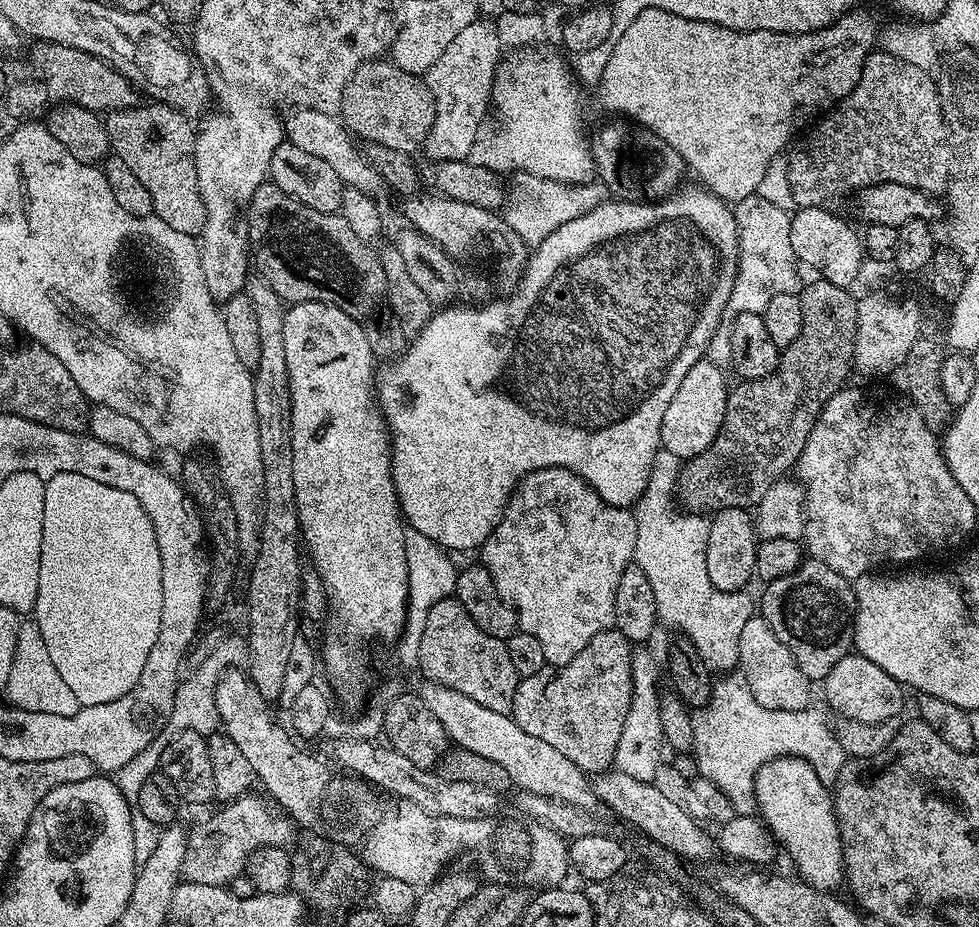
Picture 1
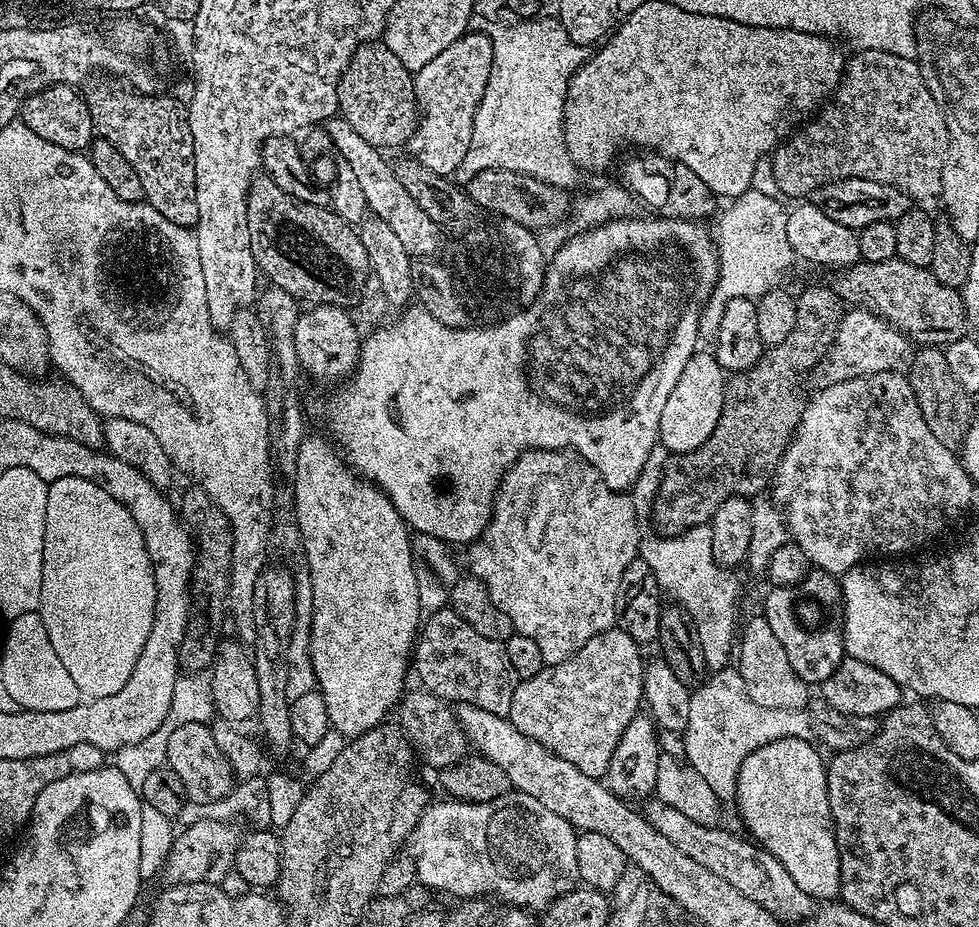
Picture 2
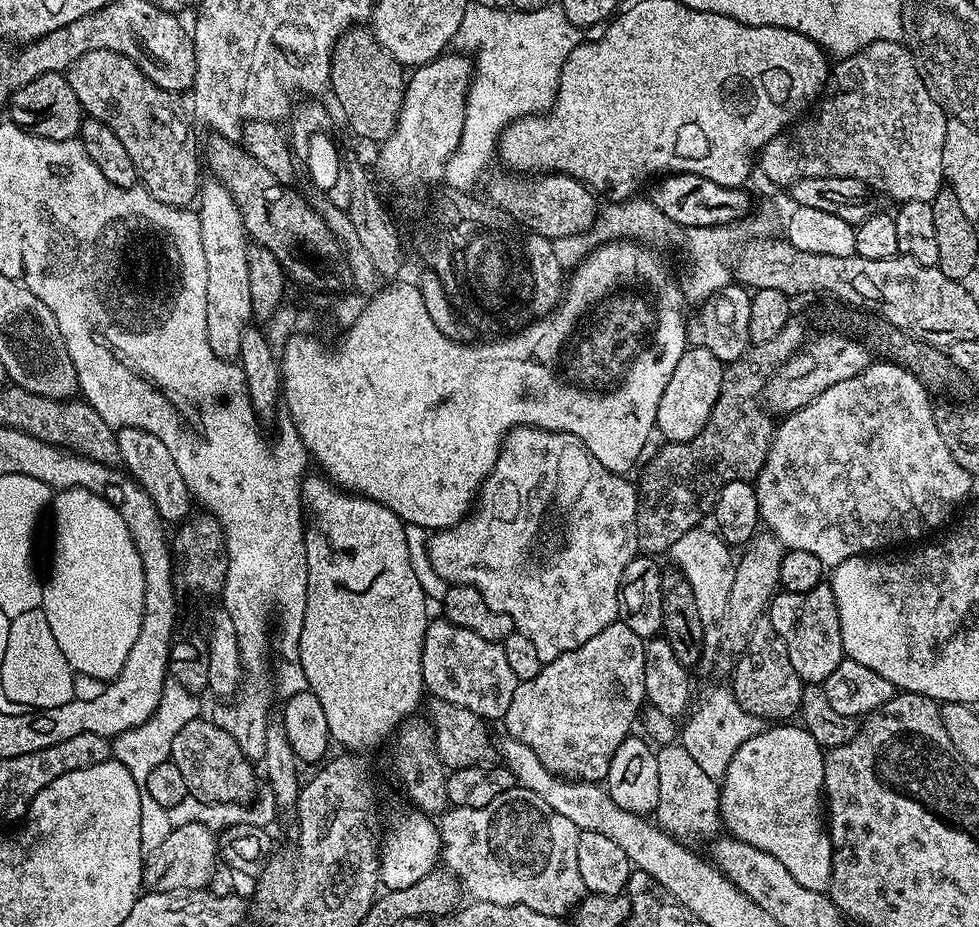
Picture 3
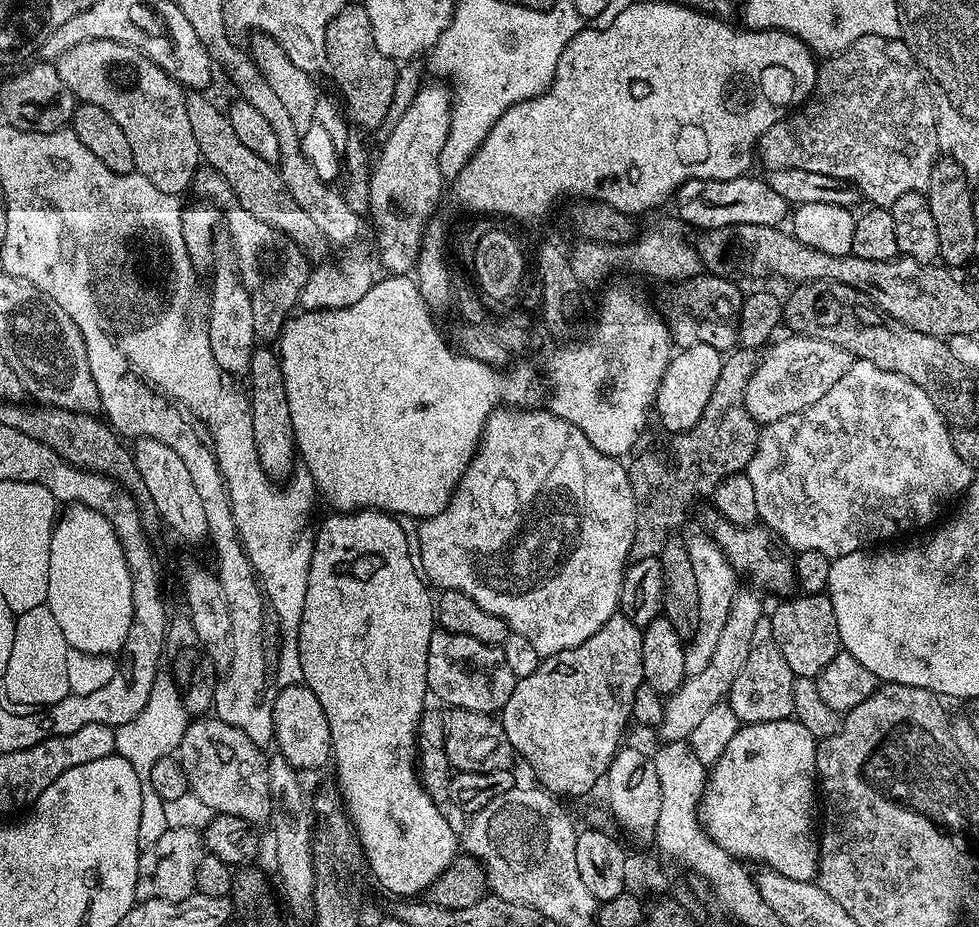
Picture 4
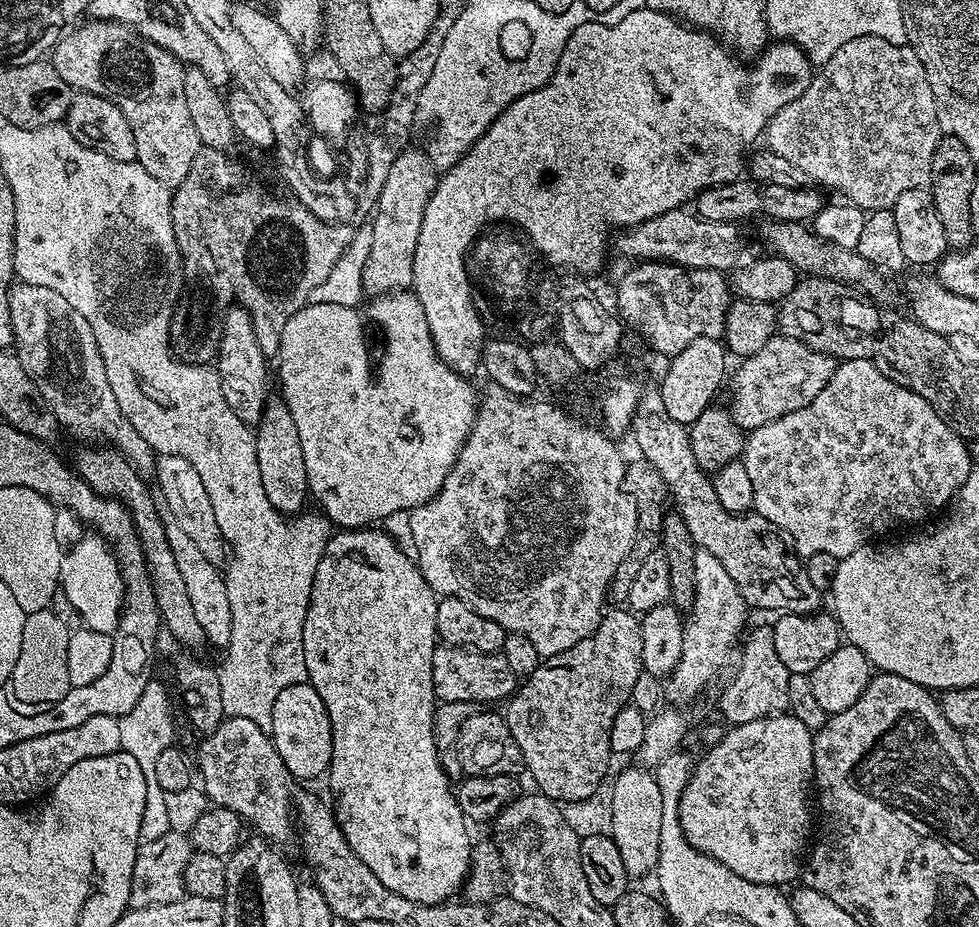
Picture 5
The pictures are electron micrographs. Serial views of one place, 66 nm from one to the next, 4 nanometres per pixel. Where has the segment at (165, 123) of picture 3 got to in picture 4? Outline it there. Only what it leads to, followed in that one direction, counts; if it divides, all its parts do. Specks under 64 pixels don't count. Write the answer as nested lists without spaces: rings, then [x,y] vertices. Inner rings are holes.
[[[113,40],[82,42],[66,50],[55,65],[79,103],[102,106],[122,126],[140,175],[171,196],[180,196],[193,187],[202,157],[198,142],[194,142],[194,130],[190,130],[185,89],[173,76],[167,76],[140,49]]]

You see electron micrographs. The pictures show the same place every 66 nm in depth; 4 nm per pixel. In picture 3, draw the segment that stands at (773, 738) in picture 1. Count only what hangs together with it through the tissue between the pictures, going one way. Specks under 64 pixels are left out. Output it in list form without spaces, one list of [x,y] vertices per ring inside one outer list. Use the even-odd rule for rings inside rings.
[[[727,685],[710,689],[700,704],[689,713],[688,722],[680,730],[680,744],[695,759],[704,773],[715,781],[723,779],[726,766],[742,743],[763,731],[764,724],[759,716],[742,709]]]

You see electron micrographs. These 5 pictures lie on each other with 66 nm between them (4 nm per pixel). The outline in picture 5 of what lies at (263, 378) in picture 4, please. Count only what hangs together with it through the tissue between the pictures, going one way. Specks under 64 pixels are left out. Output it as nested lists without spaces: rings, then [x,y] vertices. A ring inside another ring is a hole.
[[[269,395],[262,410],[262,418],[255,425],[256,453],[258,454],[258,474],[262,474],[262,490],[270,498],[281,514],[300,514],[305,511],[304,503],[310,500],[306,462],[302,454],[302,438],[298,438],[298,426],[294,426],[294,414],[286,406],[283,395]]]

